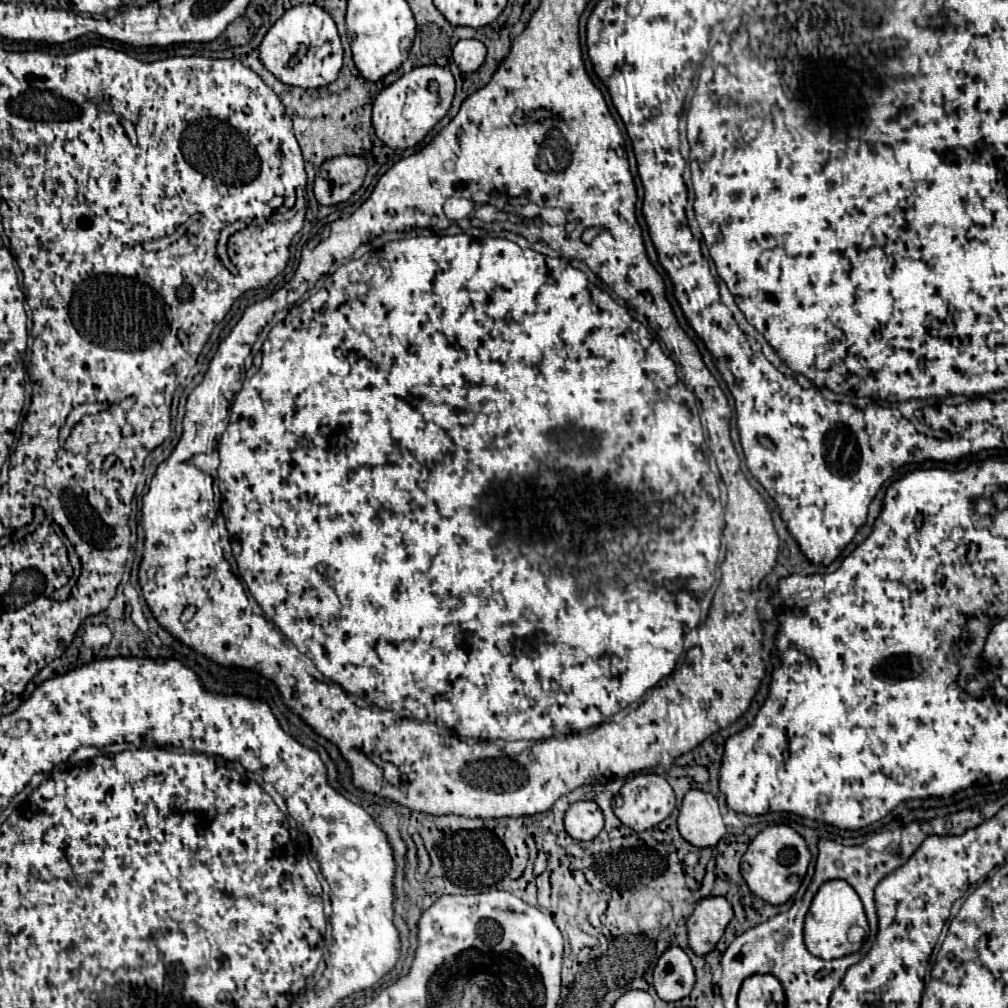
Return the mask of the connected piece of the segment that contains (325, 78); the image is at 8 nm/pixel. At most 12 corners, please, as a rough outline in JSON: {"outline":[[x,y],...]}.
{"outline":[[317,4],[287,10],[259,56],[281,82],[335,82],[343,46]]}

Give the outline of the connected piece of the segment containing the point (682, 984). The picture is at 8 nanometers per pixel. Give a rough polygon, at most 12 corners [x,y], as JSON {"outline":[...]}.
{"outline":[[671,944],[653,970],[659,998],[677,1002],[693,990],[695,970]]}

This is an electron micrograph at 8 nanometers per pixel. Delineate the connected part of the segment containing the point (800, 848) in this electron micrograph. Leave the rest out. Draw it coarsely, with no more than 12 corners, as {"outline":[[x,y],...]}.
{"outline":[[787,824],[749,844],[741,874],[755,896],[785,904],[811,852]]}

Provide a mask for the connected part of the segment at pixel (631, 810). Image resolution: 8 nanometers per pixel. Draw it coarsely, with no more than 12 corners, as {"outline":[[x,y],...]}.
{"outline":[[637,774],[613,800],[635,832],[661,824],[675,808],[663,776]]}

